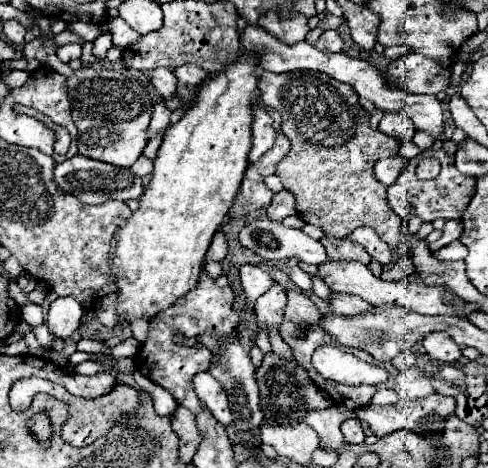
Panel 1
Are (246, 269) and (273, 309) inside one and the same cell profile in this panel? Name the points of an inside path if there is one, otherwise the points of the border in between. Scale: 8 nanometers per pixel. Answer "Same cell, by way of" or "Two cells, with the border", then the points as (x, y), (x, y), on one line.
Two cells, with the border (252, 309), (255, 302), (275, 283)

